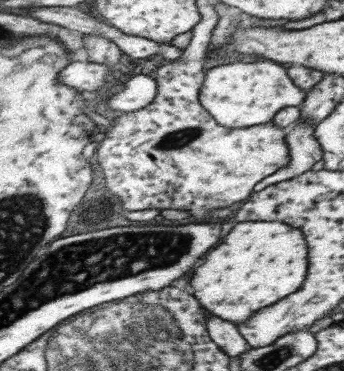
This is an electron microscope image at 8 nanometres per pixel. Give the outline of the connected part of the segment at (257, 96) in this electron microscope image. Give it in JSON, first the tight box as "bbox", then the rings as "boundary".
{"bbox":[196,60,306,130],"boundary":[[[256,60],[250,64],[236,62],[210,68],[198,90],[196,102],[224,130],[242,130],[248,126],[270,124],[278,110],[286,110],[286,106],[298,108],[304,96],[306,92],[294,86],[294,82],[288,78],[286,70],[280,64],[272,60]]]}

